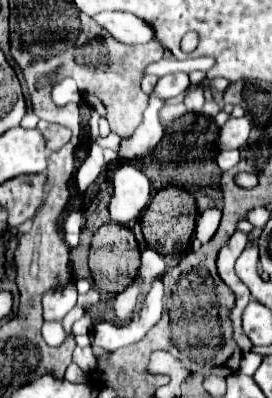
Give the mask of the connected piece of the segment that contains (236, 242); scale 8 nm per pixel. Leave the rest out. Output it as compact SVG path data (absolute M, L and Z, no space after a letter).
M234 232L230 236L230 240L220 248L218 252L218 258L216 258L216 270L218 270L218 276L220 280L234 292L236 296L236 304L234 304L234 310L230 310L230 322L232 322L232 328L234 328L234 340L238 342L238 346L242 348L242 352L248 352L250 350L250 340L246 338L246 334L242 332L242 308L248 304L250 300L250 292L248 288L242 284L242 280L234 274L234 262L236 258L242 254L246 246L246 234L242 232Z

